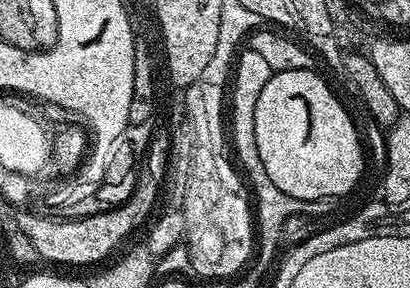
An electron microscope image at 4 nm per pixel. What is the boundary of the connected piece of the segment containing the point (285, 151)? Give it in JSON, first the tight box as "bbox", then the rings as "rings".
{"bbox":[255,70,363,201],"rings":[[[314,70],[277,71],[272,74],[269,85],[265,85],[265,89],[261,89],[261,97],[257,97],[255,136],[257,137],[257,153],[261,153],[261,165],[265,165],[265,173],[269,173],[269,181],[273,181],[273,185],[277,185],[281,193],[289,193],[289,197],[298,199],[324,201],[323,199],[335,199],[338,195],[347,195],[358,185],[359,178],[363,175],[363,147],[359,144],[359,135],[355,132],[355,123],[351,120],[350,113],[343,108],[342,101],[331,92],[330,85],[321,76],[315,74]]]}

